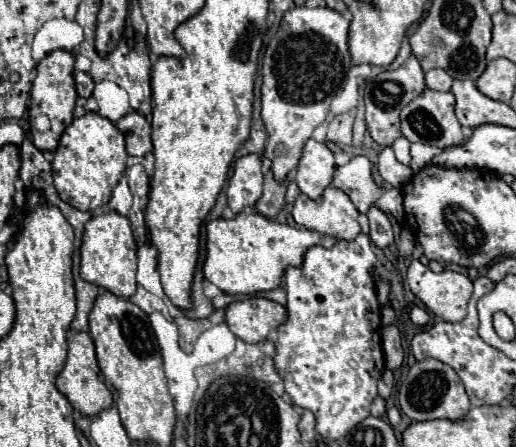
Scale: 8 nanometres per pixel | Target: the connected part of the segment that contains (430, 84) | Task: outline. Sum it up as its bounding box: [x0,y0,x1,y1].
[425,68,451,92]

